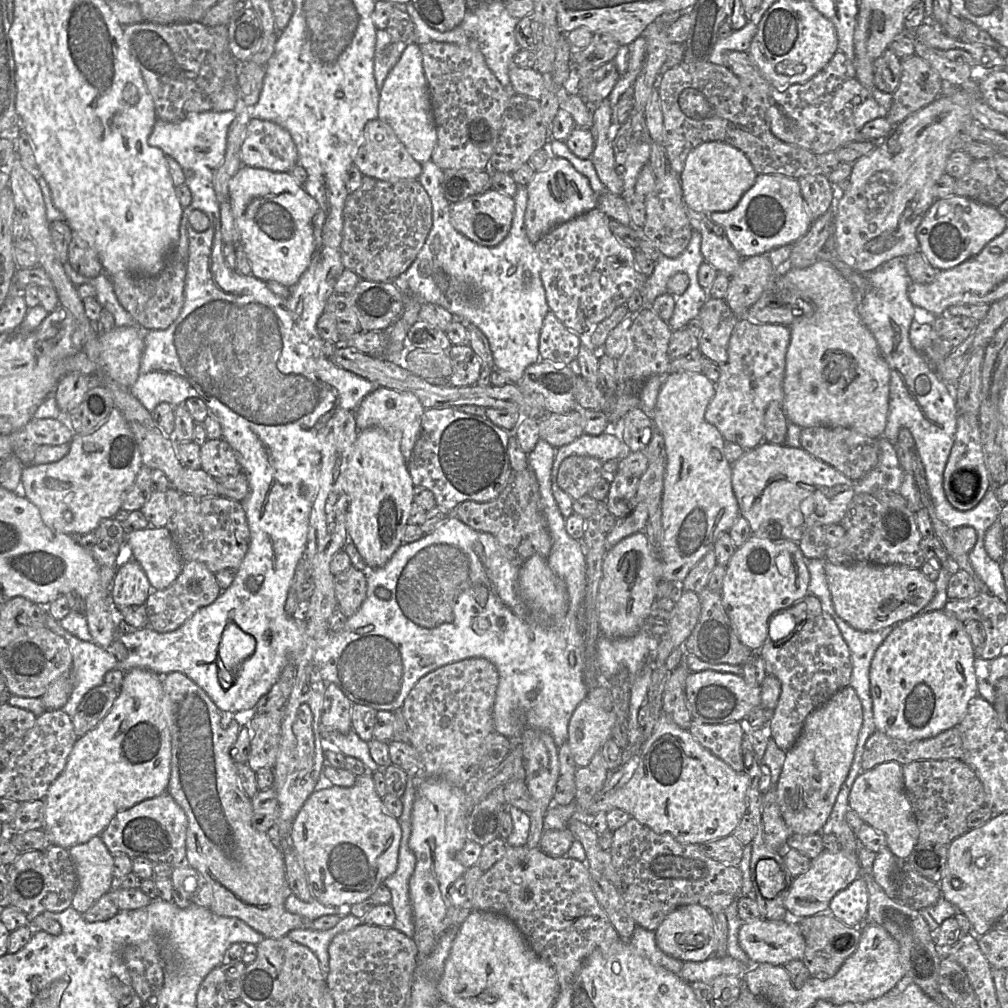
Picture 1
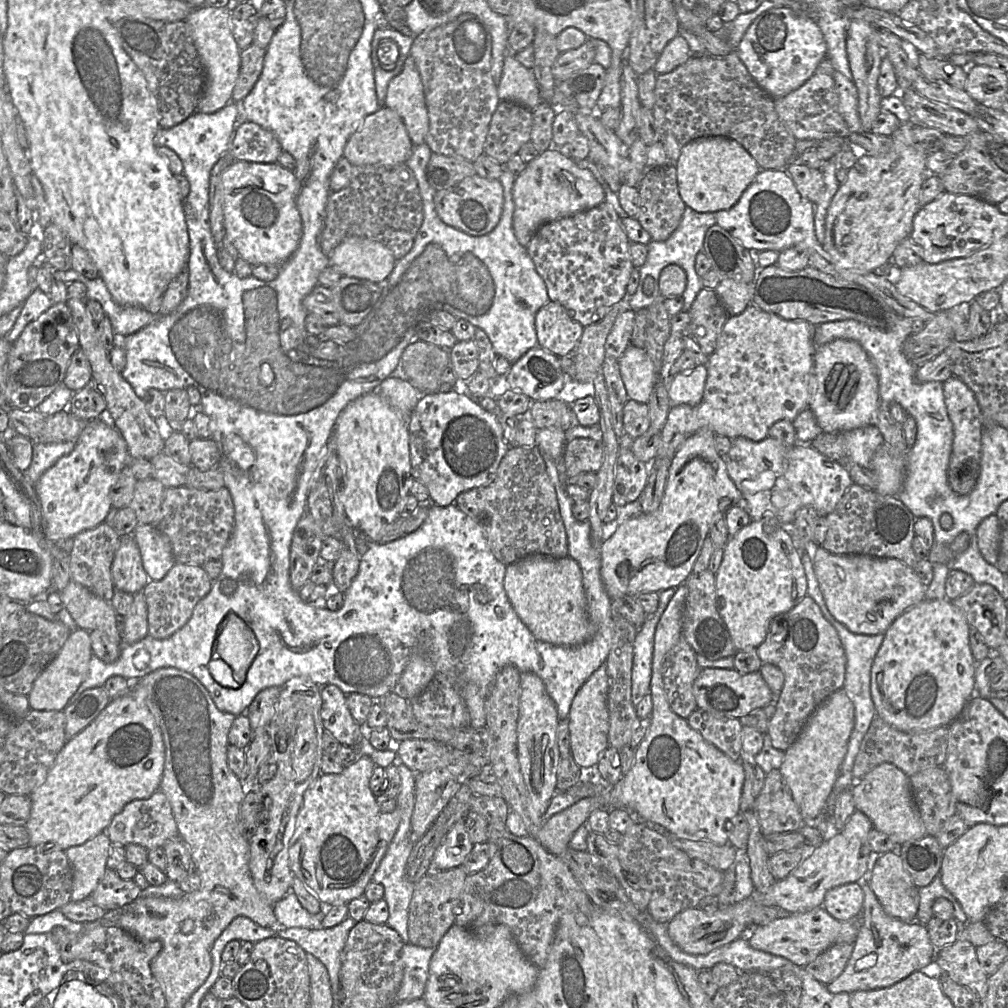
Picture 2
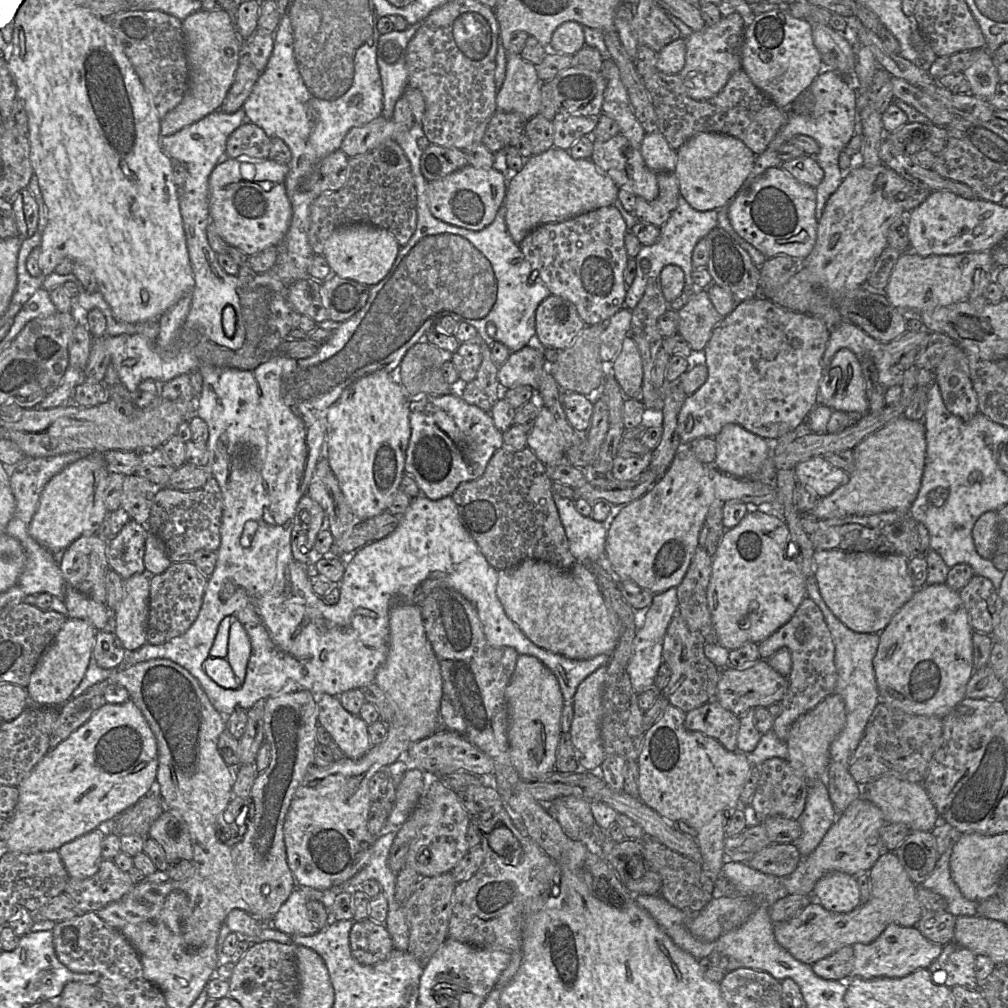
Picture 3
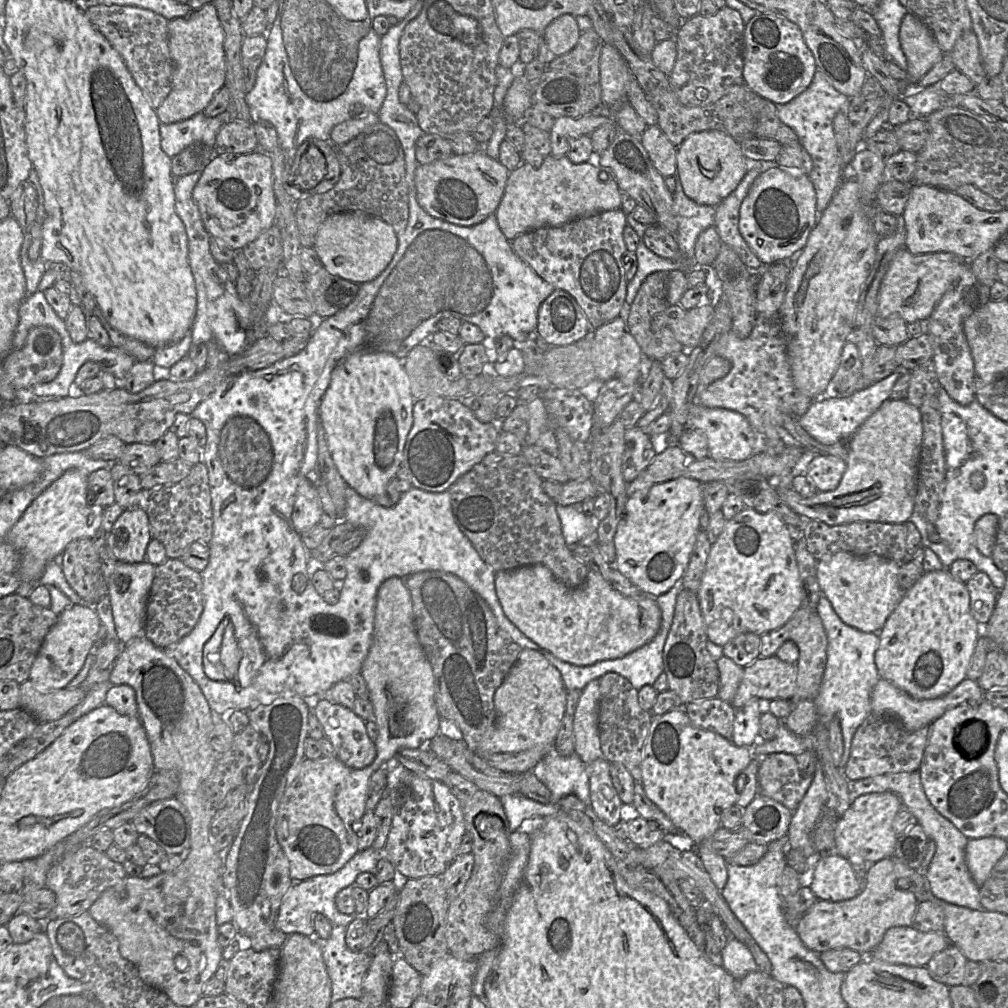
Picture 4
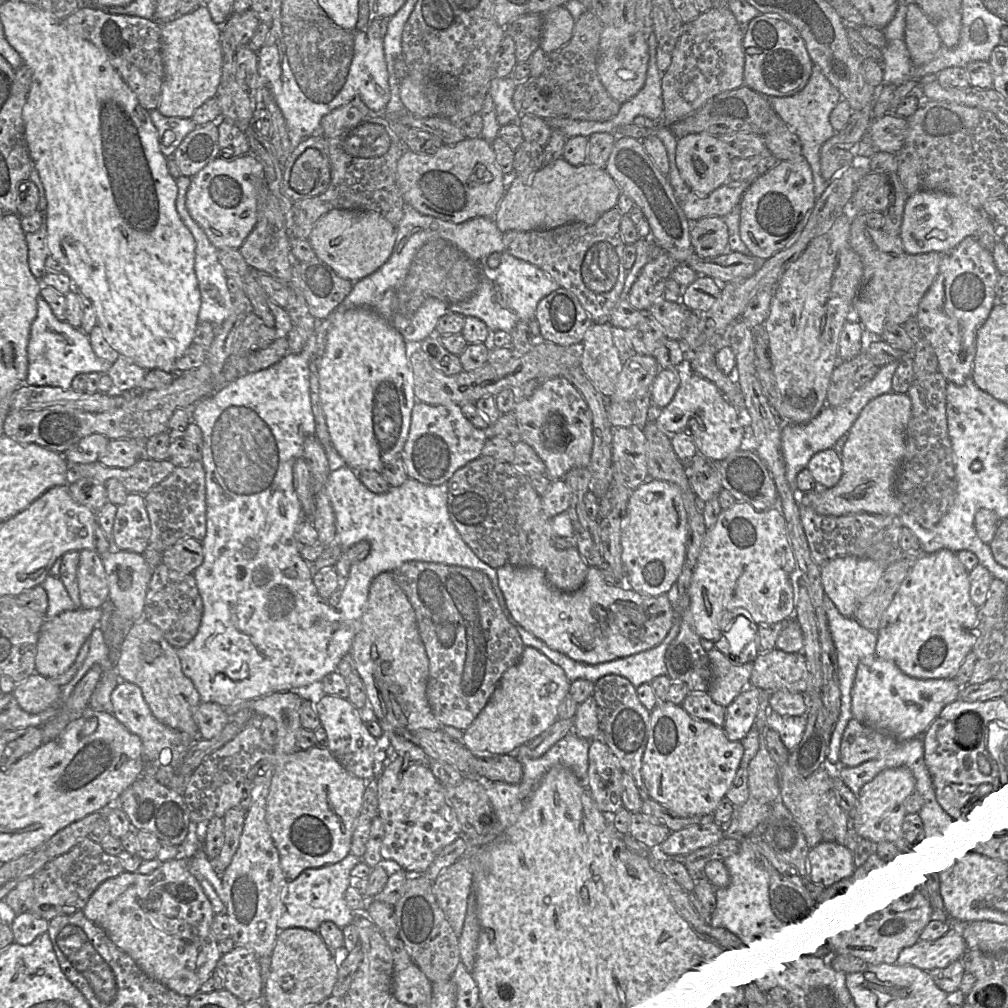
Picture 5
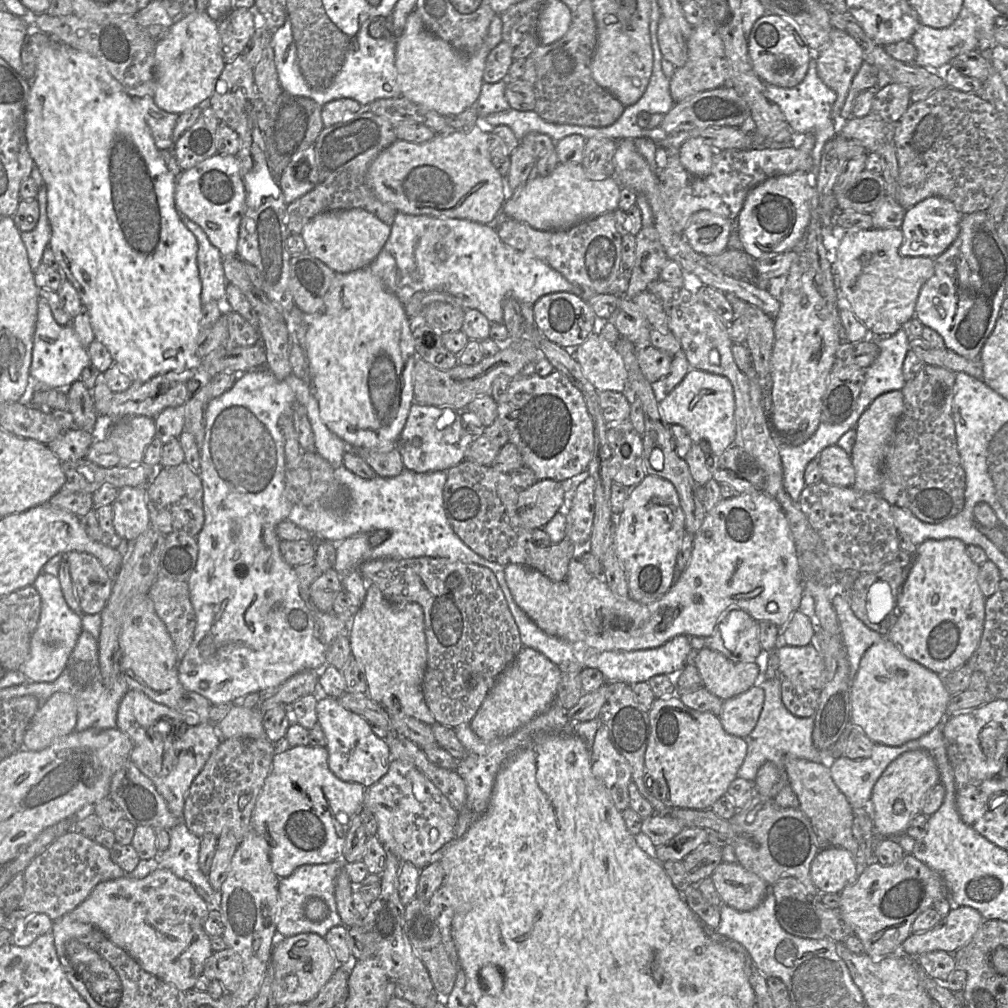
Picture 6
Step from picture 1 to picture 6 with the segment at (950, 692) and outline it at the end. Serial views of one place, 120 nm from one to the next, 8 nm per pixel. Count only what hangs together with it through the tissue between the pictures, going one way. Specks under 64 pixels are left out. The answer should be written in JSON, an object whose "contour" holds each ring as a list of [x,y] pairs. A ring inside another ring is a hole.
{"contour":[[[958,538],[926,539],[916,546],[915,551],[910,553],[909,562],[902,569],[902,579],[897,588],[897,599],[895,600],[895,605],[890,616],[890,629],[887,635],[884,636],[892,641],[905,657],[918,662],[937,674],[952,671],[963,666],[978,647],[983,633],[985,597],[978,585],[979,565],[974,563],[968,556],[966,546],[967,545]]]}

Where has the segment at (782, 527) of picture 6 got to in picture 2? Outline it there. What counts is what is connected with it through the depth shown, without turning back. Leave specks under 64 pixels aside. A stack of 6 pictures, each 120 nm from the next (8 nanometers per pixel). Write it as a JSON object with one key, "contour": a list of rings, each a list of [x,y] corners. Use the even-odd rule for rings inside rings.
{"contour":[[[767,520],[760,521],[750,521],[750,523],[743,527],[738,533],[734,536],[731,536],[723,548],[723,559],[719,566],[718,571],[715,573],[715,603],[717,611],[724,621],[732,642],[737,651],[743,650],[746,647],[753,647],[756,649],[766,638],[766,635],[769,631],[770,624],[772,620],[781,615],[790,611],[794,606],[796,606],[802,599],[807,595],[807,580],[803,568],[803,564],[797,549],[794,546],[794,542],[791,536],[781,527],[776,528],[771,533],[766,533],[764,531],[764,524]],[[528,555],[506,565],[504,589],[518,617],[536,639],[554,645],[574,646],[592,637],[582,571],[573,558]]]}

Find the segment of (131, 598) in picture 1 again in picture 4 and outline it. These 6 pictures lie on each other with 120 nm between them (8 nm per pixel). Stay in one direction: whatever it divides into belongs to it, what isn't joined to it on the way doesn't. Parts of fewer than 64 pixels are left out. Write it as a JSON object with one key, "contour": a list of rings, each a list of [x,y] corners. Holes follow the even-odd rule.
{"contour":[[[144,504],[124,509],[107,535],[107,543],[116,559],[125,563],[145,561],[151,539],[149,518]]]}

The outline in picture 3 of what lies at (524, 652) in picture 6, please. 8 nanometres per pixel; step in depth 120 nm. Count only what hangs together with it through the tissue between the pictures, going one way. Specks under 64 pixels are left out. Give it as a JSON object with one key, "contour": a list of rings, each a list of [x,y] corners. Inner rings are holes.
{"contour":[[[519,654],[505,690],[508,706],[508,744],[512,764],[524,781],[533,782],[555,770],[560,740],[563,697],[555,675],[538,658]]]}

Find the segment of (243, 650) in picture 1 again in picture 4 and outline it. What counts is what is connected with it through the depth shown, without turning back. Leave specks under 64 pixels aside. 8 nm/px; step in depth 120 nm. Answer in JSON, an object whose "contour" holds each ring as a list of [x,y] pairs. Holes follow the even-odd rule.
{"contour":[[[229,618],[221,621],[215,633],[205,644],[203,657],[211,654],[215,654],[216,660],[221,661],[226,680],[233,682],[237,687],[241,652],[236,641],[234,625]]]}

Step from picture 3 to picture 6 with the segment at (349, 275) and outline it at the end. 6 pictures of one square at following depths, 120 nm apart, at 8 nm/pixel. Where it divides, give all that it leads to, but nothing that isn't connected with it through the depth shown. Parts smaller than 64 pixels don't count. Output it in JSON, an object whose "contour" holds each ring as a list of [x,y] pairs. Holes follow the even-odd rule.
{"contour":[[[364,209],[330,211],[312,218],[301,236],[307,252],[330,269],[348,273],[369,266],[383,250],[391,234],[391,227]]]}

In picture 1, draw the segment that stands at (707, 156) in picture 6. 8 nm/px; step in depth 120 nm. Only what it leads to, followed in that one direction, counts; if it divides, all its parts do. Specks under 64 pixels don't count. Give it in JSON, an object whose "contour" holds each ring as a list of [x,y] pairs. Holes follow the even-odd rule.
{"contour":[[[721,141],[704,142],[689,152],[679,175],[684,203],[706,214],[729,211],[754,184],[757,175],[750,160],[739,149]]]}

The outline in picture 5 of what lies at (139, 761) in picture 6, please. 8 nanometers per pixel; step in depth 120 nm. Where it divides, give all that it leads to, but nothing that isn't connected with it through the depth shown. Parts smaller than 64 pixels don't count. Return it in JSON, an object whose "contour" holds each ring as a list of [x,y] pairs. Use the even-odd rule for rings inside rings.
{"contour":[[[120,682],[111,693],[111,703],[115,718],[141,739],[144,775],[153,777],[161,785],[183,795],[190,776],[182,775],[180,767],[195,740],[157,720],[146,703],[141,689],[133,683]],[[164,749],[169,749],[172,754],[171,762],[167,765],[160,762],[160,753]]]}

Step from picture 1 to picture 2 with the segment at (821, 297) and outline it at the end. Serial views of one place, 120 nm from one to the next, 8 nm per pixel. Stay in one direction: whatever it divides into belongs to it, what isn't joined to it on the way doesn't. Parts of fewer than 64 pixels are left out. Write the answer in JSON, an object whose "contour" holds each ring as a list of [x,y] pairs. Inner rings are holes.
{"contour":[[[836,339],[817,347],[813,375],[810,378],[808,408],[824,432],[839,433],[875,425],[880,403],[878,375],[875,366],[859,343]]]}

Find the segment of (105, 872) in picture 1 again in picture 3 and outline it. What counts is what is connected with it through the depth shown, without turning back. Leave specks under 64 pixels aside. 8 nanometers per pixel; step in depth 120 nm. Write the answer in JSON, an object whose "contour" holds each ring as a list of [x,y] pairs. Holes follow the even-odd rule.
{"contour":[[[97,828],[57,850],[69,877],[86,879],[98,871],[103,859],[101,844],[106,834],[104,828]]]}

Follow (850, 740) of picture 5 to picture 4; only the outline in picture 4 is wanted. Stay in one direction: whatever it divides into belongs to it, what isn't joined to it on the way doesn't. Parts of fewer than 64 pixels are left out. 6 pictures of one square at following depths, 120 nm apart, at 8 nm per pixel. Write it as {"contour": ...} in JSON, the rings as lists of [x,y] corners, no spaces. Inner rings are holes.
{"contour":[[[871,712],[854,733],[843,772],[849,782],[886,773],[919,771],[929,735],[929,726],[908,731],[898,721]]]}

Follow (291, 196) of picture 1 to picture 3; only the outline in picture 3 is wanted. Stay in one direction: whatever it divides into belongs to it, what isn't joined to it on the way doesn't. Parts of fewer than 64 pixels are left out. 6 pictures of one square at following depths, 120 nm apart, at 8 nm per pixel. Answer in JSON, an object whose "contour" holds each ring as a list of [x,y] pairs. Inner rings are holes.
{"contour":[[[246,155],[229,158],[215,166],[209,177],[210,221],[216,225],[218,233],[229,246],[252,256],[270,246],[277,247],[284,240],[292,218],[292,206],[284,184],[288,171],[286,164],[280,164],[269,158],[257,159]],[[262,181],[270,182],[272,188],[263,190],[260,187]]]}

